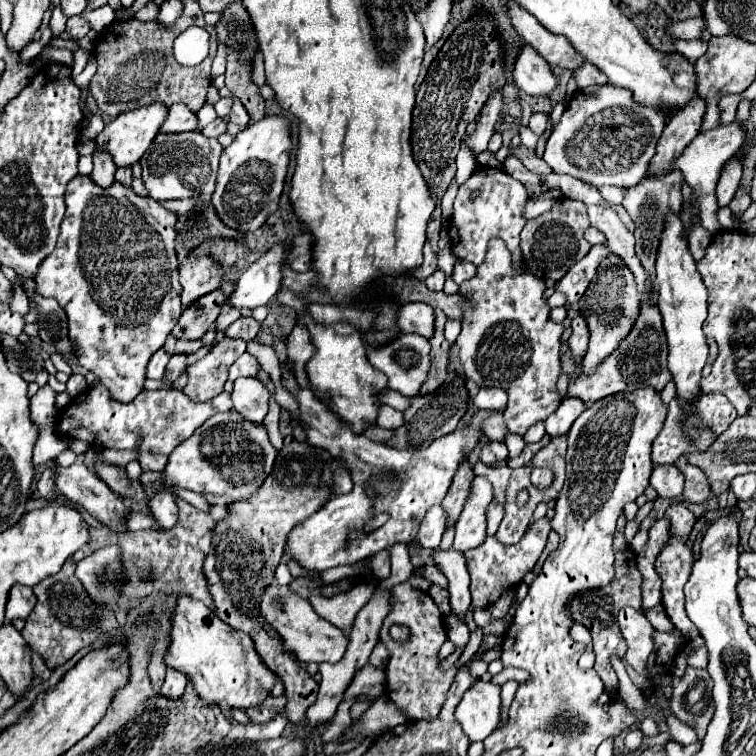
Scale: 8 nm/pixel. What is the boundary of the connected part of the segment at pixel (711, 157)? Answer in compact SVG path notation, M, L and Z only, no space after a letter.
M737 121L729 123L729 125L719 125L715 129L711 129L709 133L699 133L693 143L687 145L687 149L683 151L683 155L673 163L673 169L681 169L685 181L689 183L689 187L693 189L695 195L695 207L699 209L699 217L703 227L709 233L715 233L721 229L721 225L715 219L715 211L717 211L717 197L715 197L715 185L717 179L721 175L721 169L725 165L727 159L731 159L747 141L747 133L745 127Z

